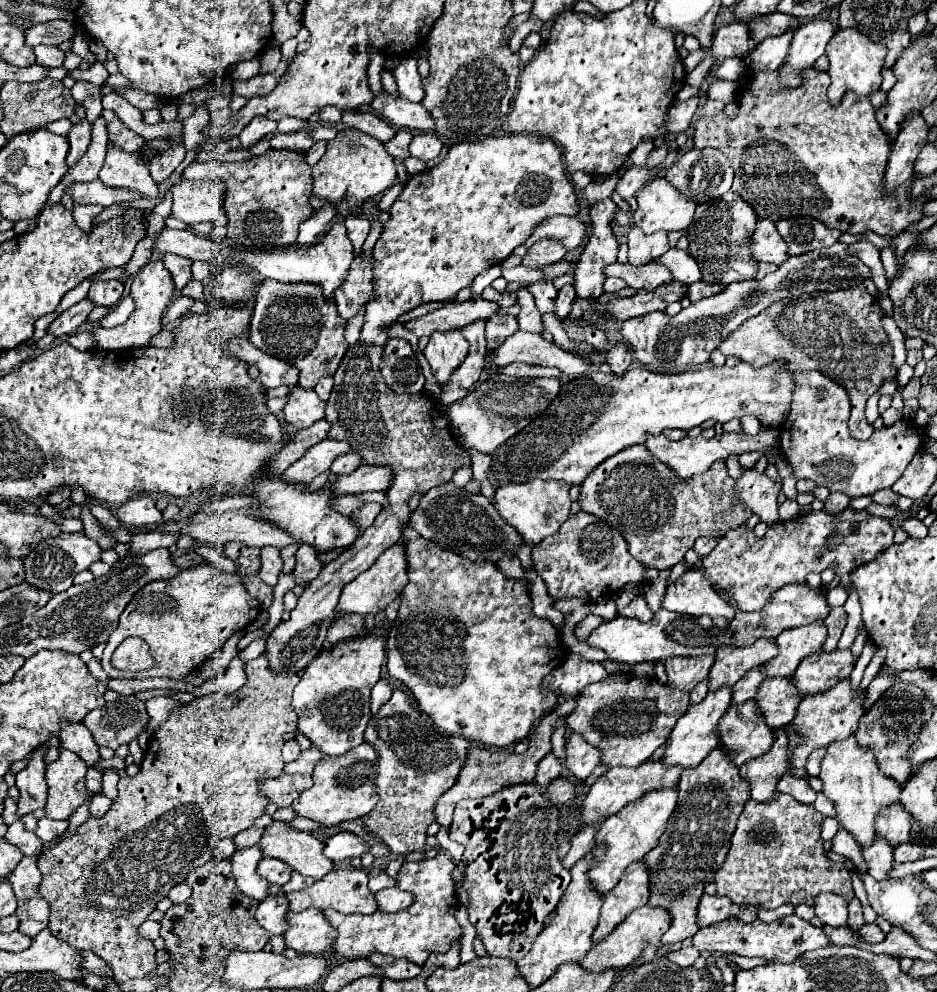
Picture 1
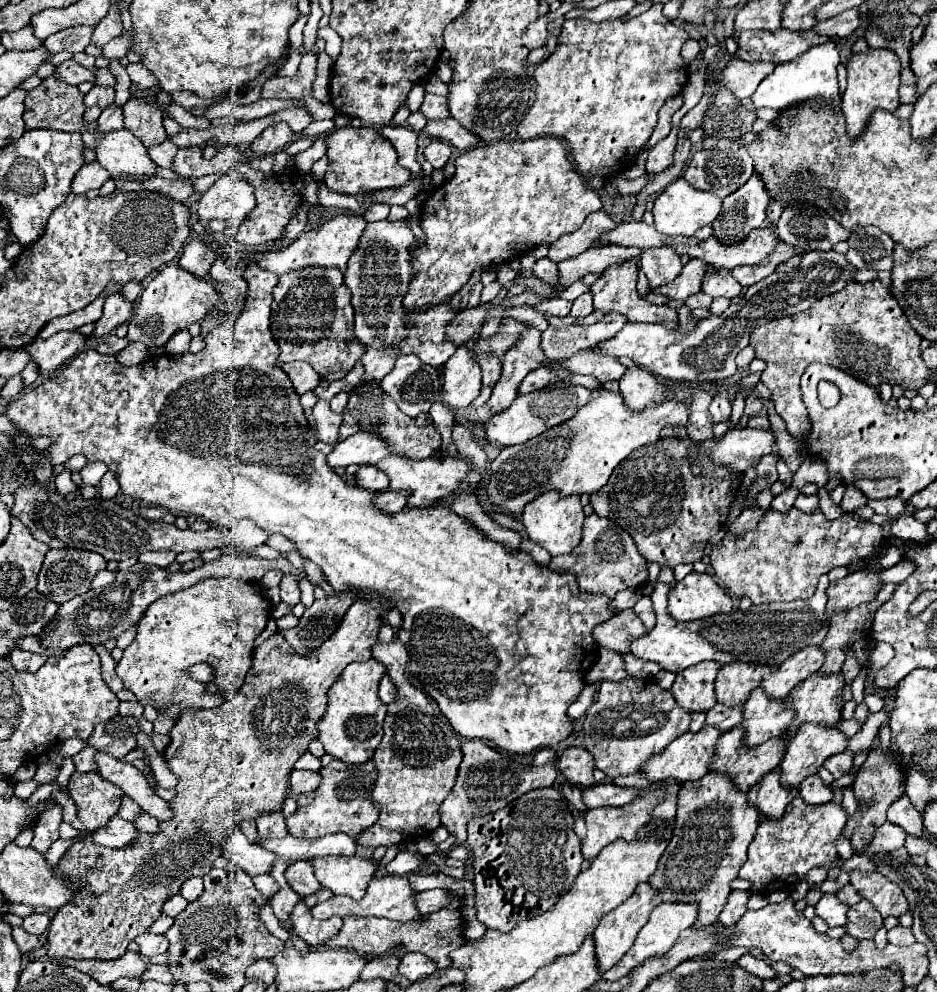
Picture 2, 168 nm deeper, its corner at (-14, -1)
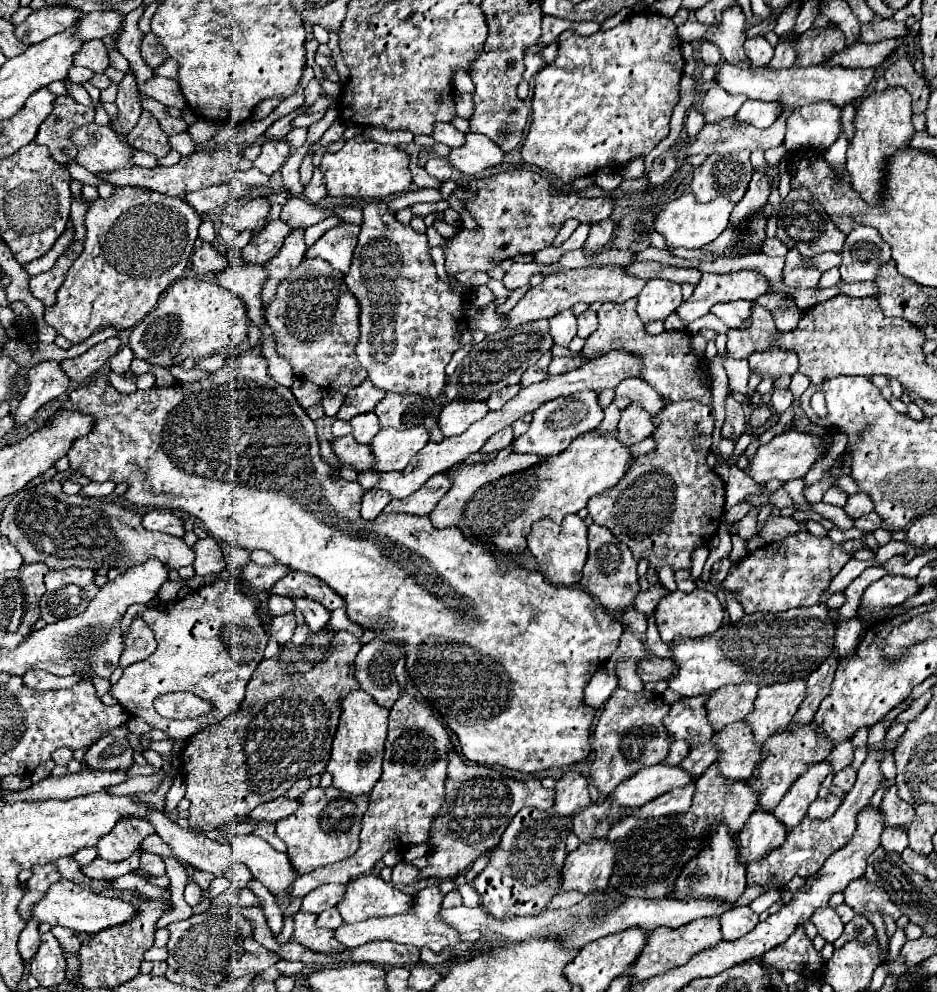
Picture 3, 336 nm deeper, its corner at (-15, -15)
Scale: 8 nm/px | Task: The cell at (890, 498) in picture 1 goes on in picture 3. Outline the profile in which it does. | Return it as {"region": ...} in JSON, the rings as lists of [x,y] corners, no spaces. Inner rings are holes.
{"region":[[[871,512],[871,514],[861,516],[859,520],[855,520],[855,528],[857,528],[857,526],[859,526],[859,530],[863,530],[863,532],[873,532],[873,530],[885,526],[885,522],[883,522],[883,518],[879,518],[879,514]]]}

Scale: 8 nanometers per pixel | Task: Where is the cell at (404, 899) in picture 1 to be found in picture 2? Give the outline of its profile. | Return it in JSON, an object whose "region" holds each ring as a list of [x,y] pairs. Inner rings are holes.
{"region":[[[426,890],[426,892],[418,892],[416,896],[416,906],[418,910],[422,910],[422,914],[438,912],[442,910],[442,906],[446,906],[446,902],[450,902],[448,890]]]}

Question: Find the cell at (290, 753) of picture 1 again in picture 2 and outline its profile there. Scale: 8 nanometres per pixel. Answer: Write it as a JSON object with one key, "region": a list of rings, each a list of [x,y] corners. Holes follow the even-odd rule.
{"region":[[[308,752],[308,754],[304,754],[304,756],[294,764],[294,768],[296,768],[296,770],[314,770],[314,772],[316,772],[316,770],[320,770],[320,766],[322,766],[322,764],[320,764],[320,760],[318,760],[316,756],[312,756],[310,752]]]}

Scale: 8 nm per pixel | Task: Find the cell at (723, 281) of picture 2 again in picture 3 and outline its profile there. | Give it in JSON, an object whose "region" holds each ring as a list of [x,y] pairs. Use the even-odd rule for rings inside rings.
{"region":[[[737,300],[737,302],[727,302],[727,304],[715,304],[711,312],[721,318],[729,328],[739,328],[741,320],[749,318],[753,302],[747,300]]]}

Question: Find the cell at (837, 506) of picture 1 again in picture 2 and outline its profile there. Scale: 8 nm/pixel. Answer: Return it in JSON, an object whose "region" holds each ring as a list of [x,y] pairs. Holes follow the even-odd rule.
{"region":[[[846,486],[846,494],[844,494],[840,506],[844,512],[854,512],[856,508],[866,506],[866,502],[868,502],[868,498],[856,486]]]}

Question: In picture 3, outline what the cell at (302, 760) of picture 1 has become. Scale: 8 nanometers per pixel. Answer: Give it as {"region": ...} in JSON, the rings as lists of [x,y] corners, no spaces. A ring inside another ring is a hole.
{"region":[[[281,796],[277,800],[271,800],[271,802],[261,804],[259,808],[255,808],[255,812],[251,812],[251,818],[247,818],[247,820],[271,820],[271,822],[277,822],[281,818],[291,816],[297,808],[299,808],[297,798]]]}

